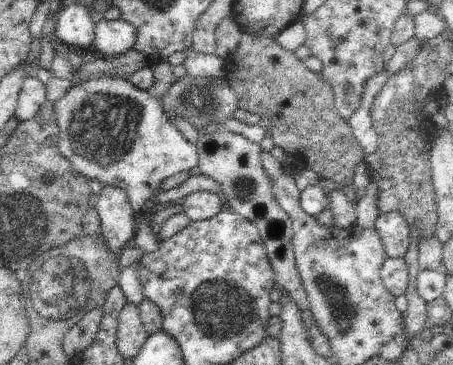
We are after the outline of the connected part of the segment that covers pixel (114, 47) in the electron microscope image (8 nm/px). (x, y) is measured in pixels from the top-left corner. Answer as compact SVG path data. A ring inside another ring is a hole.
M101 19L94 23L92 53L119 55L133 48L136 39L135 27L124 20Z

